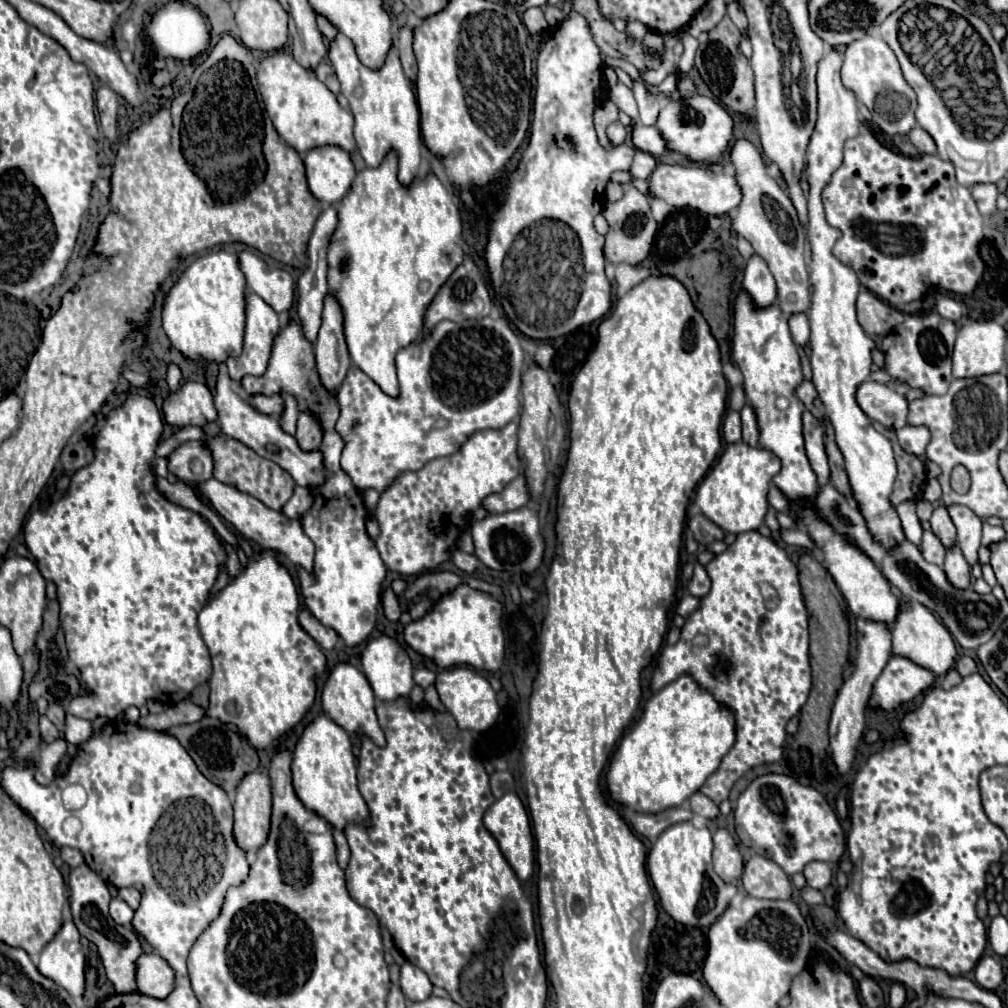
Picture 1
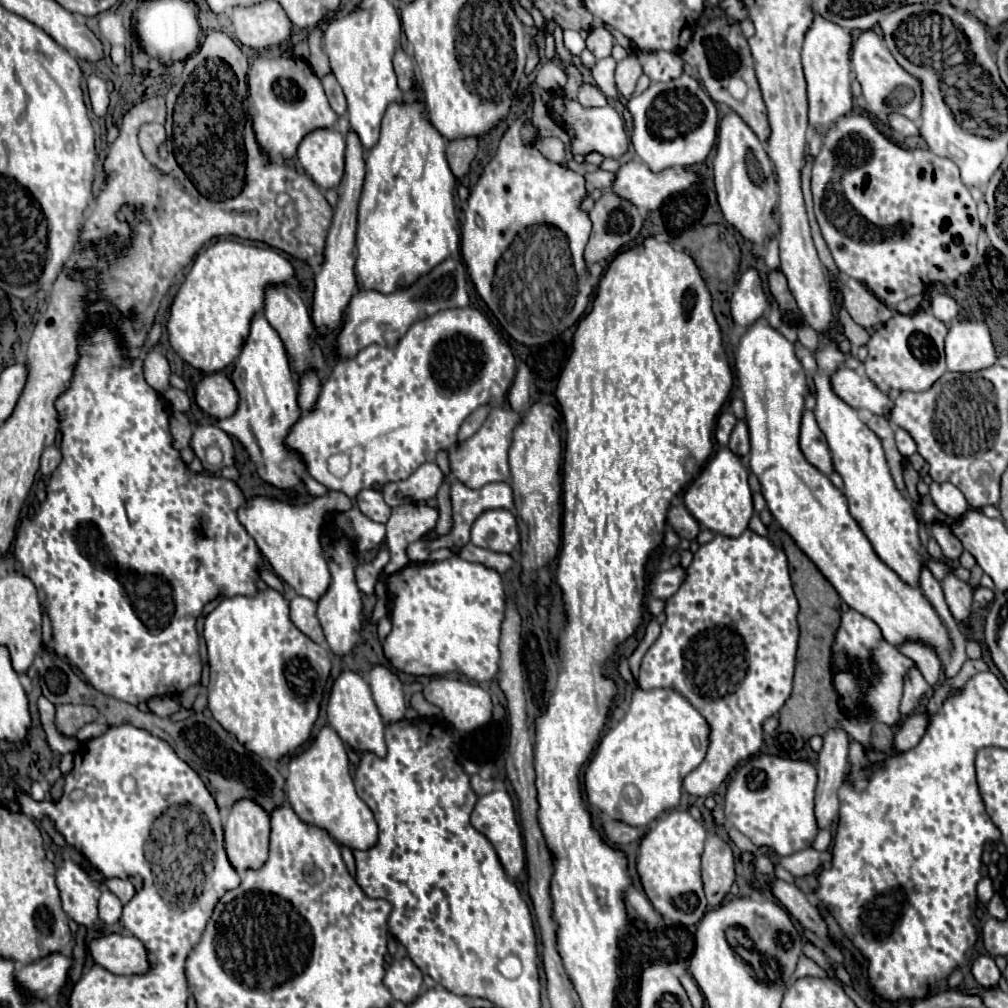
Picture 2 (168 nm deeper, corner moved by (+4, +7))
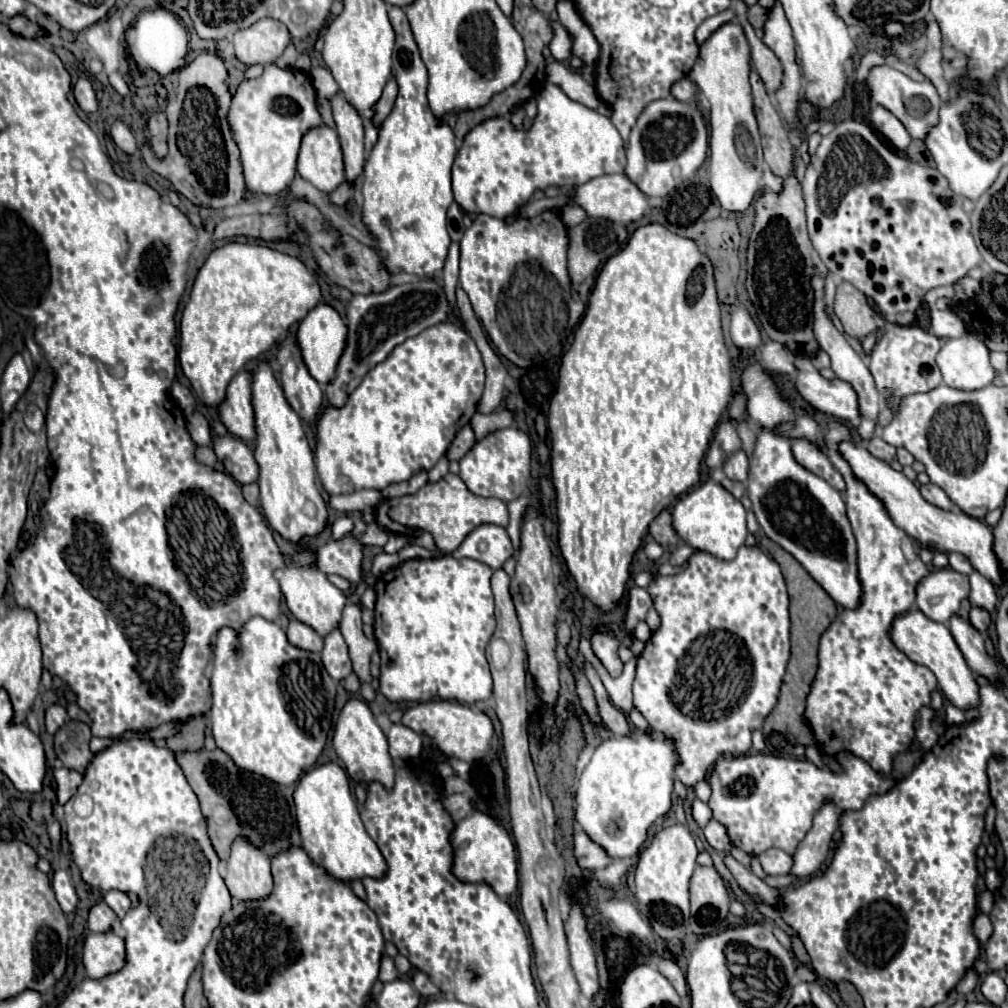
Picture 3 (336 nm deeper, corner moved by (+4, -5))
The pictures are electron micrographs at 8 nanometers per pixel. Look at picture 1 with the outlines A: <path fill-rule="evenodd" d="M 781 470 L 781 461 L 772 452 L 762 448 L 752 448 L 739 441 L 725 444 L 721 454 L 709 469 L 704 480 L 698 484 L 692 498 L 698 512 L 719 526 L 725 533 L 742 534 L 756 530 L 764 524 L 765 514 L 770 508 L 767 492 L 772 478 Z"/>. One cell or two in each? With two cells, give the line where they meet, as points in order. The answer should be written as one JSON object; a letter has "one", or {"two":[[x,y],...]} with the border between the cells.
{"A":"one"}

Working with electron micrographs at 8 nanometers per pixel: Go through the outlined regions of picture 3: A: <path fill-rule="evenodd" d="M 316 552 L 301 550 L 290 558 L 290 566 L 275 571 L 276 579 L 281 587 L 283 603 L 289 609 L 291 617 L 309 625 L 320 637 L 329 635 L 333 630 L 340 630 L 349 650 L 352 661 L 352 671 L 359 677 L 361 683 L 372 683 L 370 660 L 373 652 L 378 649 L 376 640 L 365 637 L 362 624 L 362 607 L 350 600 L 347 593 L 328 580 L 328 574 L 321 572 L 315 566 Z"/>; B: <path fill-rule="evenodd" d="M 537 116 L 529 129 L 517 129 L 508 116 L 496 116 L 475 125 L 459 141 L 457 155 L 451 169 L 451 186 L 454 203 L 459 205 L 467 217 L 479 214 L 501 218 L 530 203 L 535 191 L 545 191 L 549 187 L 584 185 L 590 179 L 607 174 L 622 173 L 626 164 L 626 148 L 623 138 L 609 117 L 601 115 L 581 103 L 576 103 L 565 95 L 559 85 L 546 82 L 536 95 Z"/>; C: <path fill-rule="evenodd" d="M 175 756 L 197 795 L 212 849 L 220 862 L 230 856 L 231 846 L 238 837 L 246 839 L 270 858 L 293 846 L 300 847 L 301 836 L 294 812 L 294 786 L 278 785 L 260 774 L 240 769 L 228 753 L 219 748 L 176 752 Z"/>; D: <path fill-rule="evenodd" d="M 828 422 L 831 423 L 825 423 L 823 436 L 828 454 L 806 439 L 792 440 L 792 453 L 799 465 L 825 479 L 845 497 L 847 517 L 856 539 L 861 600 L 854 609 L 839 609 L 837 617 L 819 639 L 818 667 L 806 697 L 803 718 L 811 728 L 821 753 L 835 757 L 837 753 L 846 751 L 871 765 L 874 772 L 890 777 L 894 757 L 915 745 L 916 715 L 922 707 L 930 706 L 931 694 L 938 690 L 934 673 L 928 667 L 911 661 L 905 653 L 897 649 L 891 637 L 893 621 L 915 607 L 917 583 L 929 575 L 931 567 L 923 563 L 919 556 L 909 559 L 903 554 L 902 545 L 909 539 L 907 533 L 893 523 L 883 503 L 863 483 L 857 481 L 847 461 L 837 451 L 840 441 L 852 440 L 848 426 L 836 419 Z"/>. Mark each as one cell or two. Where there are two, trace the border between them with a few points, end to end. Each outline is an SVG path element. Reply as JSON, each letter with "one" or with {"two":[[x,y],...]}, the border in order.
{"A":{"two":[[350,600],[341,611],[339,628]]},"B":"one","C":"one","D":{"two":[[828,454],[828,460],[842,476],[845,485],[843,492]]}}

